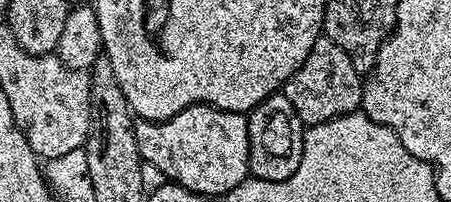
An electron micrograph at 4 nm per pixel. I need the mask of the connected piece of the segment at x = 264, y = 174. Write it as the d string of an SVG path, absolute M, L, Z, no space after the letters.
M278 91L271 94L267 99L263 99L263 103L259 103L248 114L249 118L249 172L258 181L282 181L287 179L292 173L299 167L299 159L301 158L301 152L303 151L303 139L305 138L306 126L301 124L299 115L295 115L295 107L291 107L291 99L285 97L284 92Z

